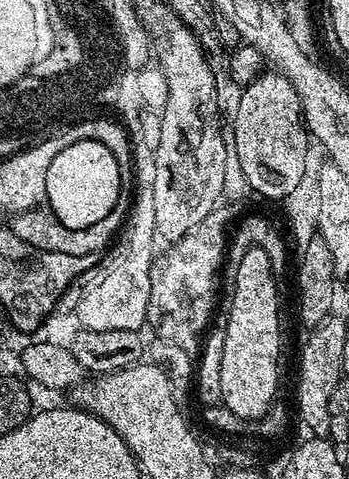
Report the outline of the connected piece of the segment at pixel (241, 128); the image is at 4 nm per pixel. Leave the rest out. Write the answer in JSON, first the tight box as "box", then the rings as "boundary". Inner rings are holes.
{"box":[232,71,306,199],"boundary":[[[263,71],[241,90],[234,109],[232,147],[240,157],[241,170],[251,190],[262,197],[285,199],[300,189],[306,173],[306,141],[302,108],[296,87],[277,71]]]}

